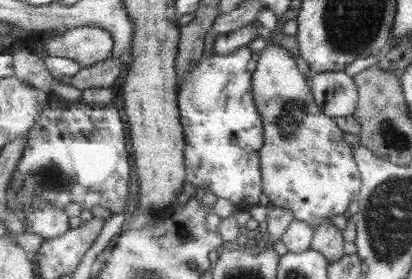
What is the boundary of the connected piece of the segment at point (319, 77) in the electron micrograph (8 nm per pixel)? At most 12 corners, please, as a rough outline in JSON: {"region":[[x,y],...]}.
{"region":[[316,74],[315,102],[331,118],[354,116],[355,77]]}

